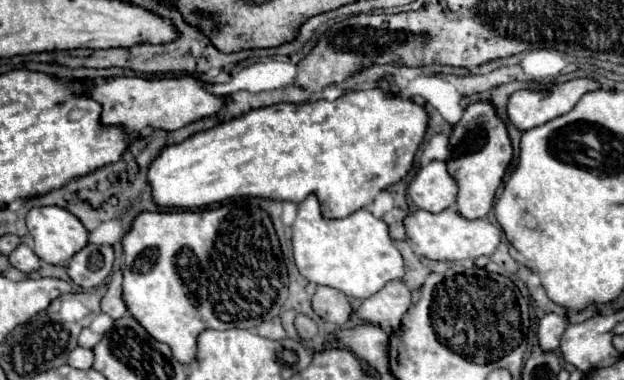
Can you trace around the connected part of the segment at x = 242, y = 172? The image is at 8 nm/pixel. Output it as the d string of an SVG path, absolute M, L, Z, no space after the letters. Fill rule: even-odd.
M386 85L352 89L340 95L336 101L318 99L302 105L270 105L224 121L208 131L200 131L188 137L184 143L166 147L150 165L148 181L152 185L154 201L162 207L196 209L244 195L300 203L306 199L306 195L316 193L322 215L328 219L340 219L368 207L382 189L402 181L408 175L414 165L414 155L424 141L426 127L426 109L412 99L394 95Z

